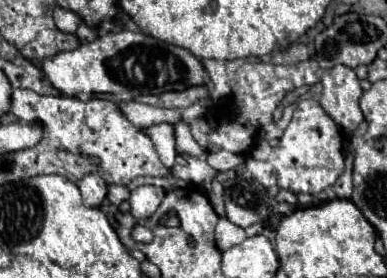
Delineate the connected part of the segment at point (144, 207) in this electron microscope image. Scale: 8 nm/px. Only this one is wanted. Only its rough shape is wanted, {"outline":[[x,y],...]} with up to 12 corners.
{"outline":[[157,186],[131,192],[131,216],[147,220],[155,214],[165,192]]}

